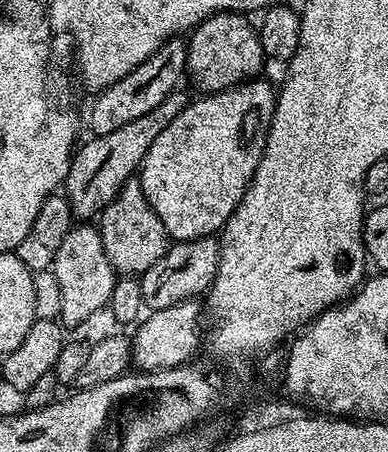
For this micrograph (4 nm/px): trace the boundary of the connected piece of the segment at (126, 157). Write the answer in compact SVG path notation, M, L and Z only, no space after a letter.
M182 91L169 93L164 103L148 111L148 115L132 119L132 123L124 123L124 127L116 131L108 131L108 135L94 135L89 138L91 141L83 140L70 158L68 175L64 182L64 196L70 203L71 214L78 219L97 218L106 208L106 204L120 191L120 187L124 187L124 183L139 172L148 147L156 143L160 131L164 131L164 127L168 127L170 120L180 115L180 111L184 111L187 104L188 97Z

